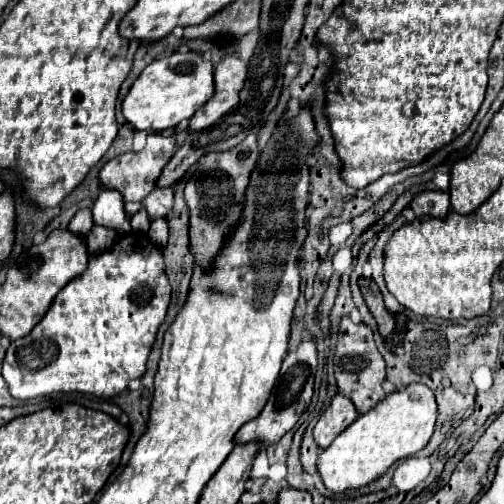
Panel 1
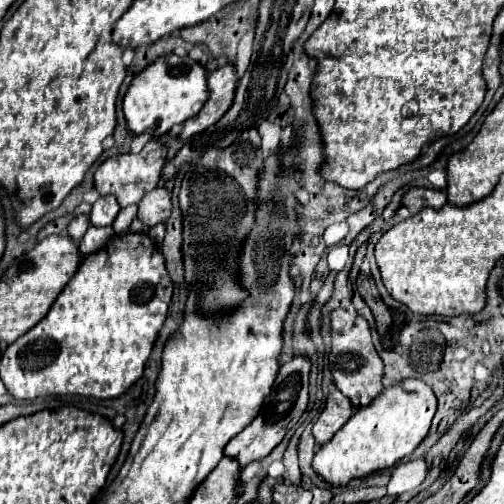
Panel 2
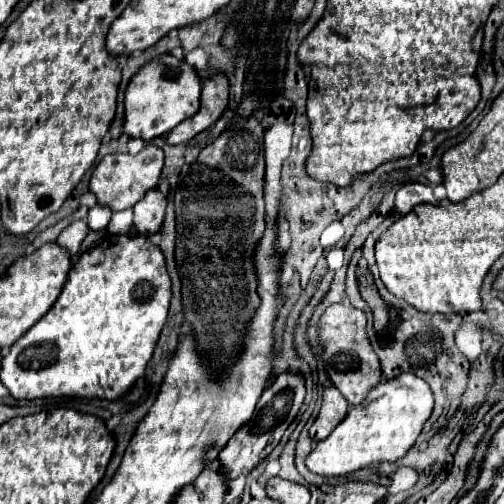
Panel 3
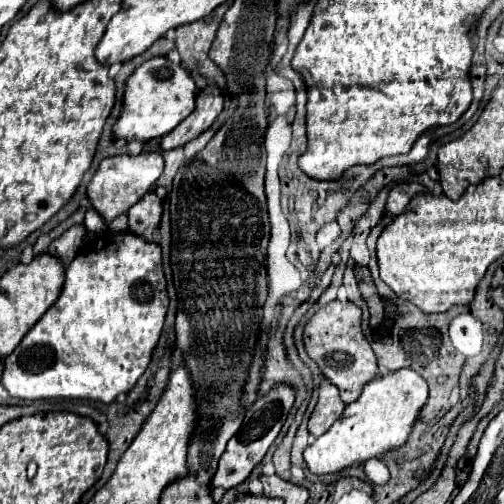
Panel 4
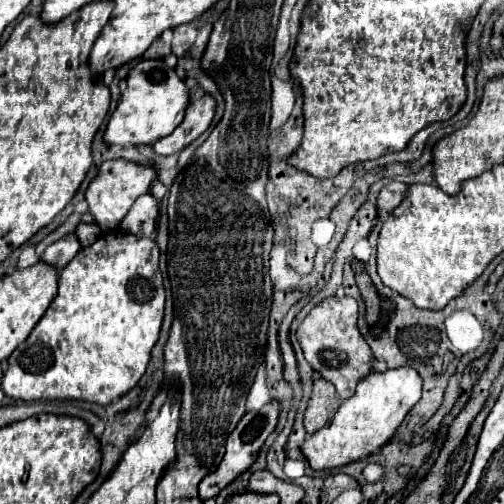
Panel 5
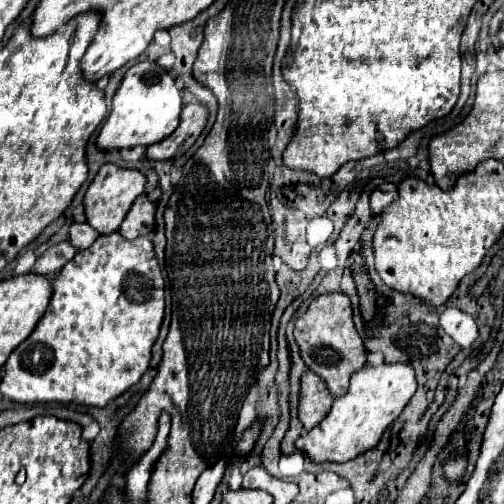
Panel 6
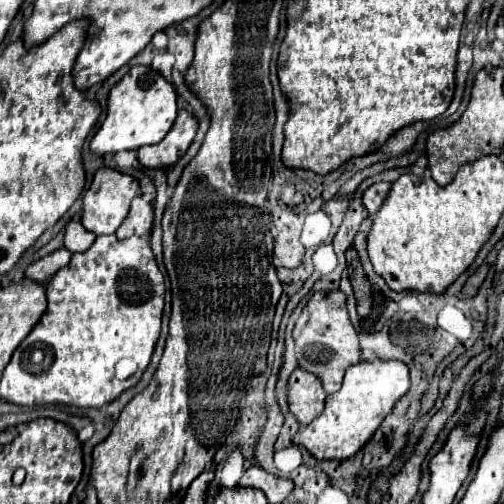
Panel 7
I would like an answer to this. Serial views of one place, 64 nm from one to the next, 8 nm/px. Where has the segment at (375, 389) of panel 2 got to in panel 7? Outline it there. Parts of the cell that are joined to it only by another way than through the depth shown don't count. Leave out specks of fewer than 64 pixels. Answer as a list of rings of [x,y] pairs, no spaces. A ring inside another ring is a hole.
[[[340,290],[314,292],[306,308],[302,310],[300,318],[296,320],[292,336],[296,342],[296,358],[300,362],[300,368],[316,374],[322,380],[326,394],[338,392],[344,380],[344,372],[352,364],[360,362],[358,334],[348,318],[346,294]]]

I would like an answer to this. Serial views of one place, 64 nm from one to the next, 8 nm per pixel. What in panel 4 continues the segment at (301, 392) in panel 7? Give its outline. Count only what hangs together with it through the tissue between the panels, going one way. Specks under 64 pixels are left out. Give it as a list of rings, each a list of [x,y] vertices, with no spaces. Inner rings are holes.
[[[322,380],[322,384],[320,384],[320,398],[318,398],[318,404],[314,408],[314,414],[310,416],[308,432],[314,438],[322,436],[340,418],[344,408],[346,408],[346,404],[340,400],[338,390],[328,380]]]

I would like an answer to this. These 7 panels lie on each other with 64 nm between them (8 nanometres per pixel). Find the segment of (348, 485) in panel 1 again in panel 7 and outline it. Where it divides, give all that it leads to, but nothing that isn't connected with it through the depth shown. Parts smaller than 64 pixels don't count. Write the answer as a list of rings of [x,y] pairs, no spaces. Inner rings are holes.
[[[398,360],[358,362],[350,366],[342,388],[326,398],[324,412],[294,436],[296,446],[304,446],[316,460],[348,460],[356,456],[374,436],[382,420],[394,410],[396,402],[410,390],[410,370]]]

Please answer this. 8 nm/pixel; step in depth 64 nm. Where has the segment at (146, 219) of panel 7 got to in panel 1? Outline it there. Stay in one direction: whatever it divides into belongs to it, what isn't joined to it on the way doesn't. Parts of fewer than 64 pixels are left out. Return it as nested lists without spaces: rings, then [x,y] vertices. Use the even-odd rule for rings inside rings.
[[[156,188],[152,194],[144,198],[144,208],[148,210],[150,218],[166,218],[172,208],[172,188]]]

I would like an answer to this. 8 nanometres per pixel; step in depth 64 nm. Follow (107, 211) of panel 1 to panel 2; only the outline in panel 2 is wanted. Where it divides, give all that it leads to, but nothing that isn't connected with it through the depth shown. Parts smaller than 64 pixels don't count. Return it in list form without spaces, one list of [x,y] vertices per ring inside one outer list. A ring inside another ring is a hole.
[[[100,196],[92,206],[90,222],[94,226],[112,226],[118,212],[120,212],[120,206],[116,204],[116,196]]]

